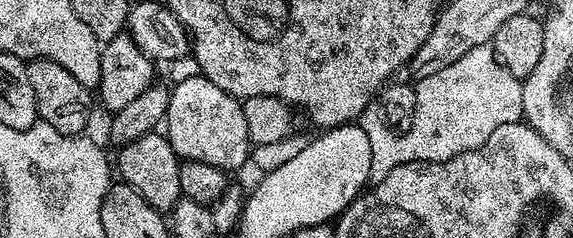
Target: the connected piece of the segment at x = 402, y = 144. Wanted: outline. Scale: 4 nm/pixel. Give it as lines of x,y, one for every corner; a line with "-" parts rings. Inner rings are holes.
489,45
478,46
444,65
452,88
448,88
448,100
436,104
436,120
412,120
412,124
399,133
401,136
395,136
397,133
385,123
383,116
379,120
359,117
360,127
366,130
366,138
370,138
368,179
372,184
382,182
382,178
399,164
415,160
445,161
463,152
475,152
494,130
498,130
498,126
506,126
523,117
522,80
500,64
-
440,116
444,116
444,120
440,120

